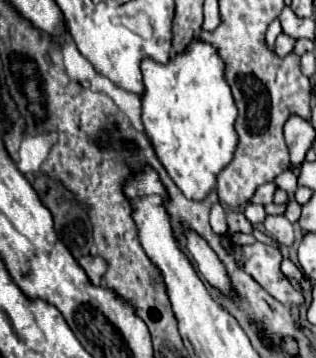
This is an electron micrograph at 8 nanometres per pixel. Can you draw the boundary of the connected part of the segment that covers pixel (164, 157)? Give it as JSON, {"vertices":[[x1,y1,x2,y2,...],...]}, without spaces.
{"vertices":[[193,42,189,44,187,52,175,56,169,64,143,60,141,72,145,82,145,94,141,98,143,102,141,120,145,126,145,134,149,136,159,162,165,166,167,174,179,186,179,190,187,198,201,202,215,188,217,174,233,160,233,152,237,148,237,134,233,128,237,118,237,108,229,92,229,84,225,84,223,78,225,64,221,64,221,58,217,56,217,50,211,44]]}

